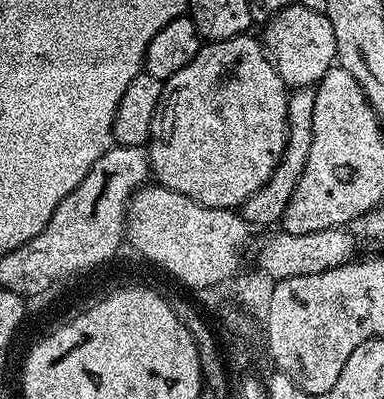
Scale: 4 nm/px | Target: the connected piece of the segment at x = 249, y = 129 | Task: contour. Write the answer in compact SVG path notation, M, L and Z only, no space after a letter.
M243 34L203 43L196 58L163 83L148 141L153 179L161 187L176 190L176 194L184 194L209 208L241 209L242 203L272 178L282 160L286 149L287 99L287 86L259 37L257 40L254 34Z

